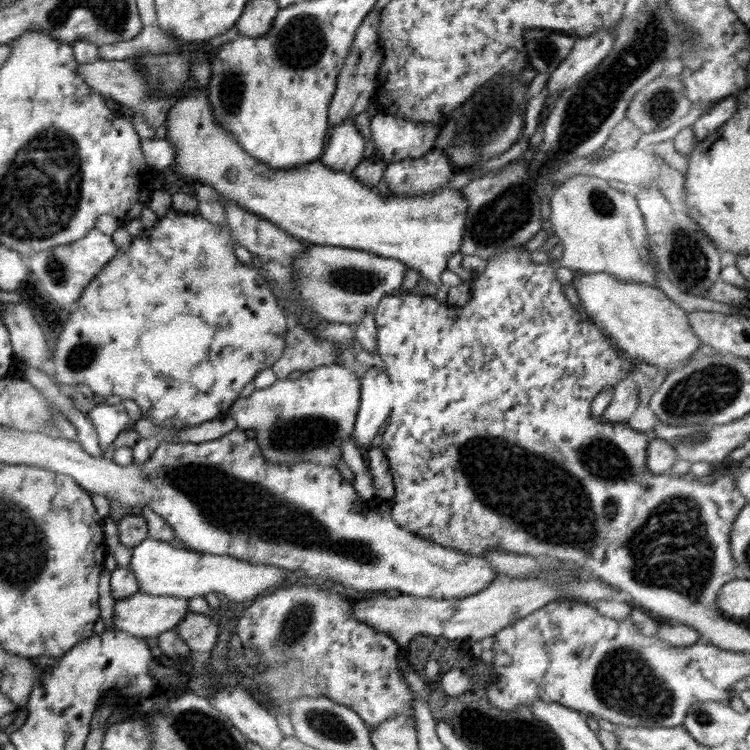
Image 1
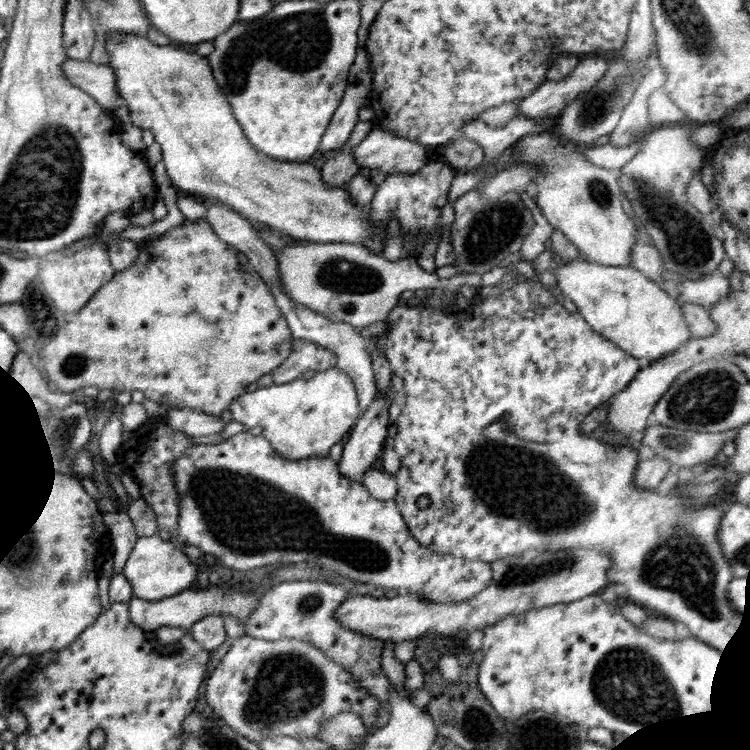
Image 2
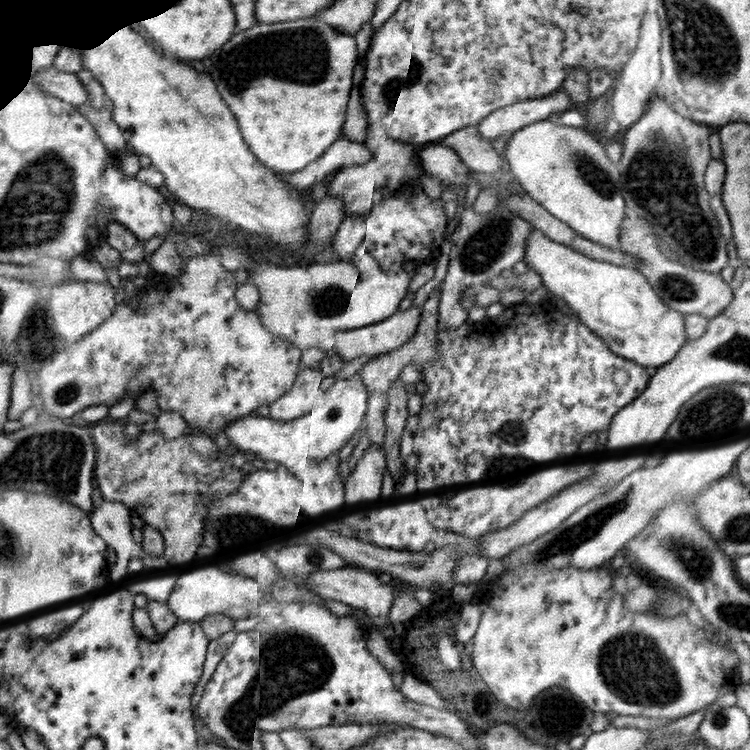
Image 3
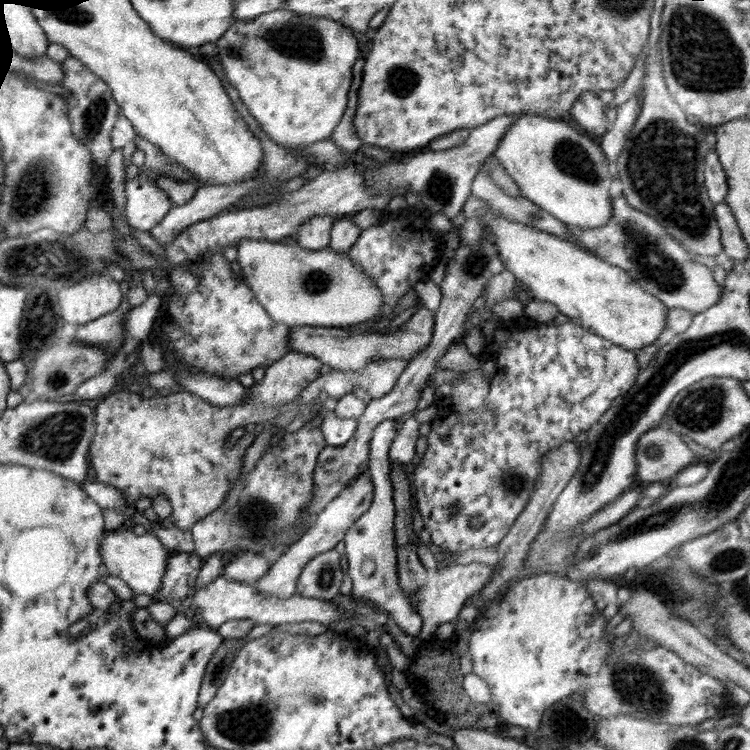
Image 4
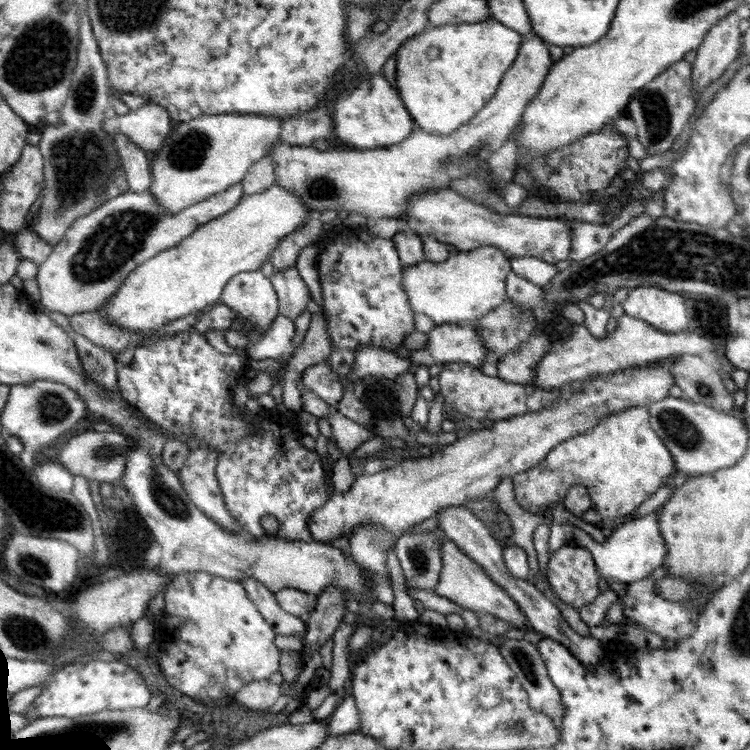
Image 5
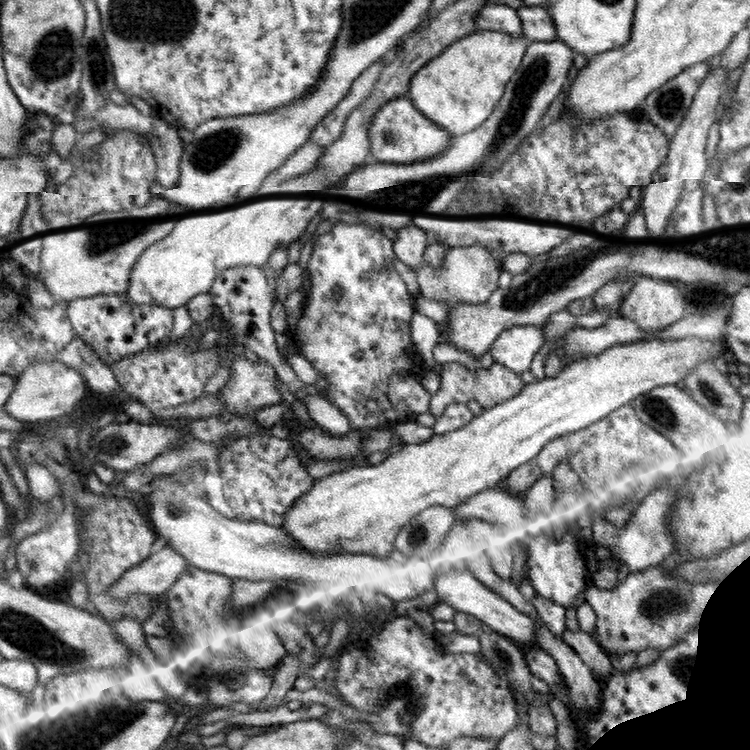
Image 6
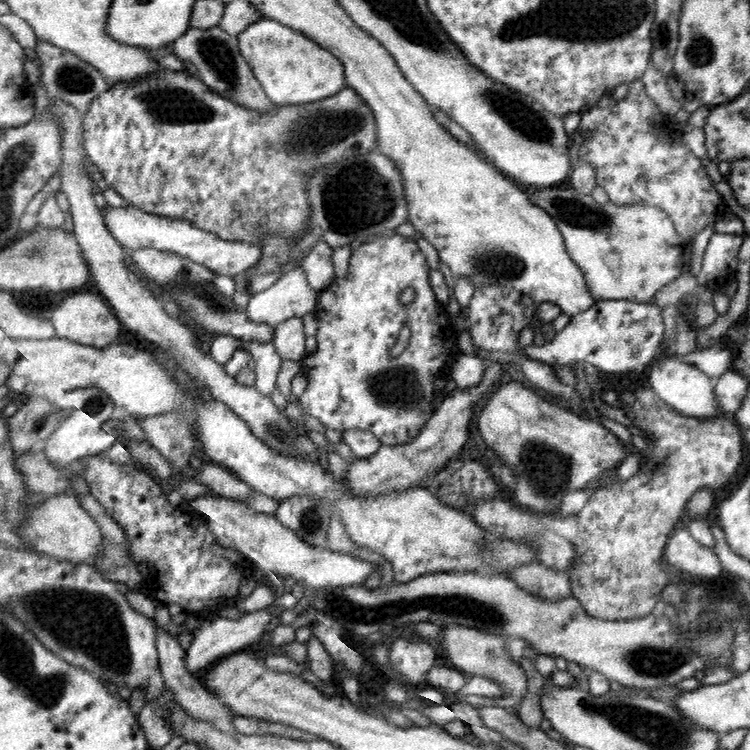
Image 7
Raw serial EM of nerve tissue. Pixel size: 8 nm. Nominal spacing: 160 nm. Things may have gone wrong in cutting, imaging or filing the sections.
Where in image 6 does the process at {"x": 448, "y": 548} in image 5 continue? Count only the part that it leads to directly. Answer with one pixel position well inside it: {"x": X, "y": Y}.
{"x": 466, "y": 595}

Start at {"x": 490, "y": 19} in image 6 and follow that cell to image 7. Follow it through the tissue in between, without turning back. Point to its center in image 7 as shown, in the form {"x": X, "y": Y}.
{"x": 240, "y": 13}

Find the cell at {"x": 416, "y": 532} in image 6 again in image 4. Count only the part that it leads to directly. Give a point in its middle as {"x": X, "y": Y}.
{"x": 323, "y": 578}

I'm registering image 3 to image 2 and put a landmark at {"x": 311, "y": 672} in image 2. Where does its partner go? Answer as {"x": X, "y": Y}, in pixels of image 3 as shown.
{"x": 309, "y": 646}

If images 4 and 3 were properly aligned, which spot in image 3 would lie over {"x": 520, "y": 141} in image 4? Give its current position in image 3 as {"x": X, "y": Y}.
{"x": 523, "y": 135}

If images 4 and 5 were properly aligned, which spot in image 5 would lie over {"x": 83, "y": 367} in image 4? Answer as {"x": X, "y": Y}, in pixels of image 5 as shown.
{"x": 666, "y": 367}

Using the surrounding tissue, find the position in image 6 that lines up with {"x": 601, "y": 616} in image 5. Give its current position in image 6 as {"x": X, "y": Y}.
{"x": 587, "y": 615}

